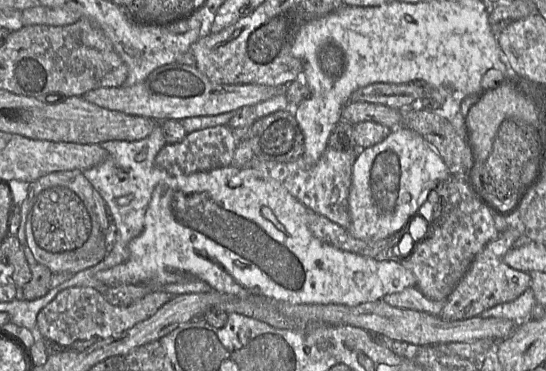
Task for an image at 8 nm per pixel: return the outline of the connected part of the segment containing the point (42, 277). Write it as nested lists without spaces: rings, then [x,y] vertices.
[[[20,223],[20,227],[16,234],[22,248],[24,255],[30,266],[32,277],[30,281],[23,287],[23,299],[36,300],[43,297],[51,289],[52,272],[43,264],[38,262],[31,252],[25,236],[25,224]]]

